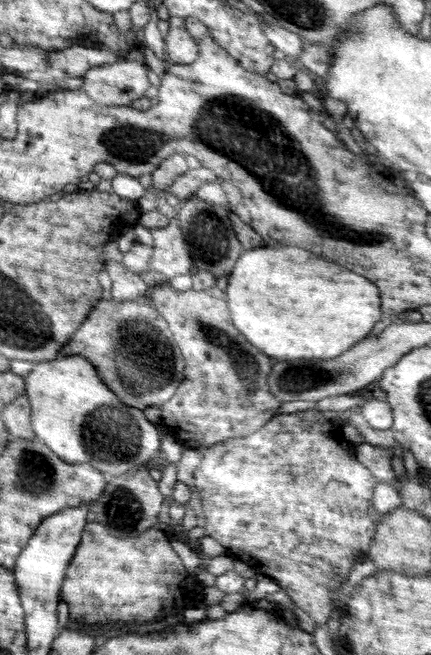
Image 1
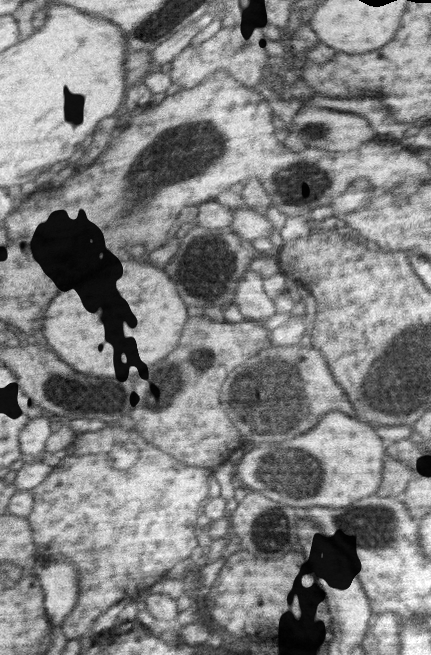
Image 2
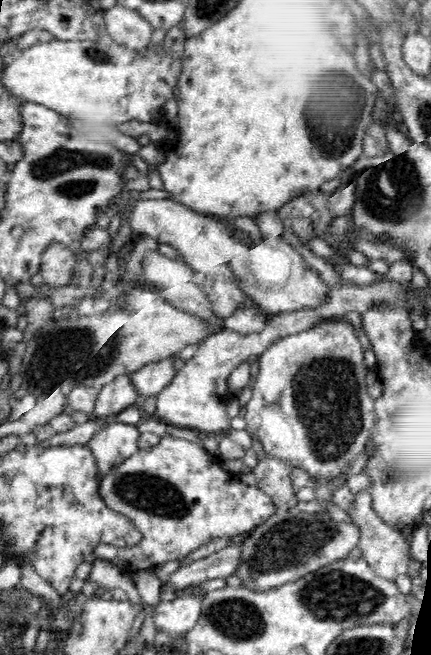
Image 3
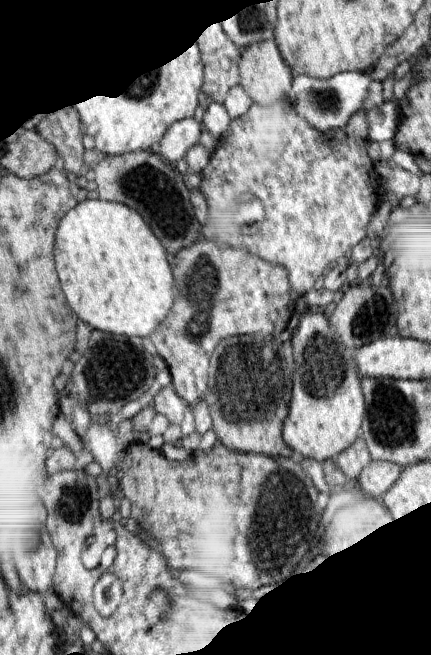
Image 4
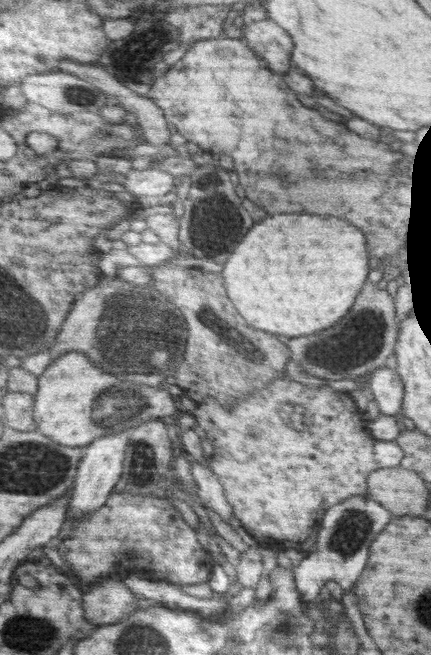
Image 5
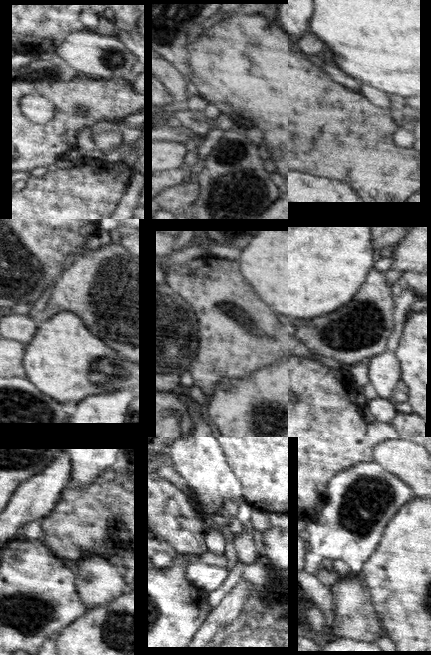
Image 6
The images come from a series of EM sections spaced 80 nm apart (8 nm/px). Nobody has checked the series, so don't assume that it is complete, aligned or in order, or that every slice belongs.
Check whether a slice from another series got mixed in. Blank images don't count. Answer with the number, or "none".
3

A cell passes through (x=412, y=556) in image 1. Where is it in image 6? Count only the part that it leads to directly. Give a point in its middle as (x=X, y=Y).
(x=412, y=463)

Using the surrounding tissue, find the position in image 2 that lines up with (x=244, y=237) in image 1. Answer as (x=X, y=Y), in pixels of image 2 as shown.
(x=169, y=258)

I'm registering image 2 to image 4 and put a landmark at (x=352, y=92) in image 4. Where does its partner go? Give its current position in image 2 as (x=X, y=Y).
(x=66, y=609)

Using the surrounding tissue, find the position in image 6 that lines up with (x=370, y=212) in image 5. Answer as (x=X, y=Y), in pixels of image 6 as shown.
(x=375, y=182)

